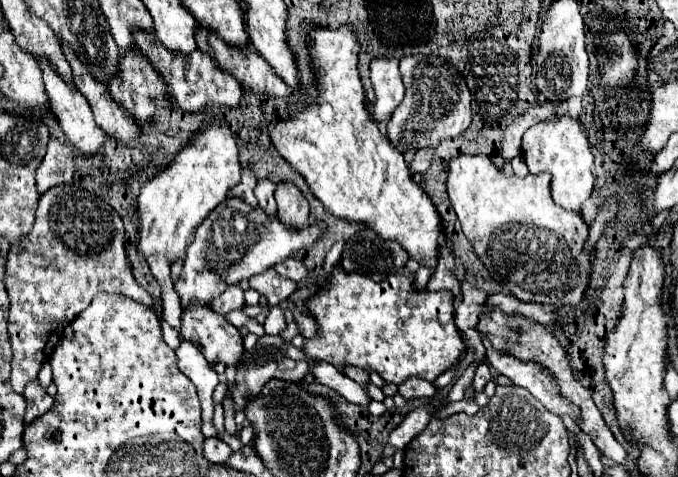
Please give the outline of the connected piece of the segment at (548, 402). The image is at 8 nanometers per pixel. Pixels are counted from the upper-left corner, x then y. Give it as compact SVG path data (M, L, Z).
M484 340L484 346L486 346L486 360L494 366L498 374L508 376L516 386L526 388L552 414L558 414L558 416L570 414L580 424L578 408L572 402L568 402L564 396L560 396L560 392L554 386L554 378L546 374L544 368L538 368L538 364L532 364L532 362L522 362L512 354L500 354L492 348L488 340Z

